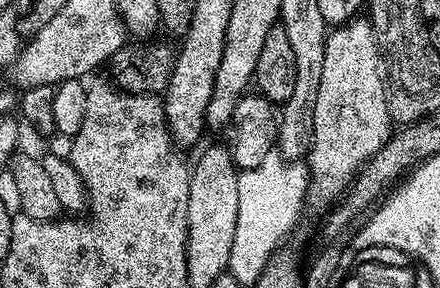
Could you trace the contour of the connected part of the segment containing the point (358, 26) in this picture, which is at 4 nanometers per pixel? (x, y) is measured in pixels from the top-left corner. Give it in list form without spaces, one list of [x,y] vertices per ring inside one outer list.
[[[357,17],[350,23],[337,26],[326,41],[326,57],[322,57],[322,81],[318,85],[318,102],[314,105],[314,133],[309,152],[307,206],[321,213],[327,212],[347,191],[364,163],[386,145],[392,136],[394,120],[388,108],[386,75],[382,70],[380,46],[376,43],[376,30],[367,18]]]

